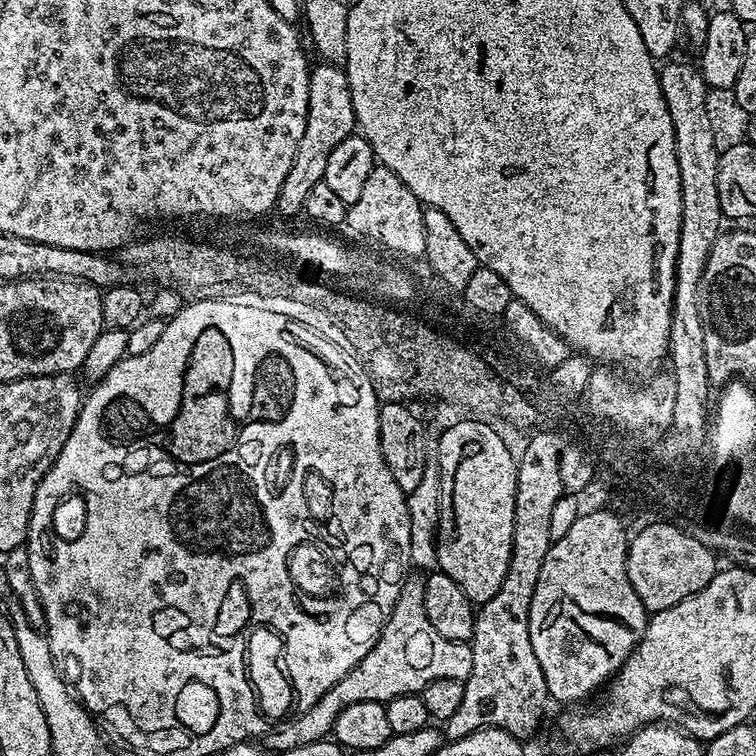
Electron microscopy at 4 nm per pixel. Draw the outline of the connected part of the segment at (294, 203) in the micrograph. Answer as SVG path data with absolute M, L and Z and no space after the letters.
M320 62L317 65L317 68L315 65L308 74L306 130L302 130L298 150L294 150L294 162L290 166L290 174L286 174L286 182L282 182L282 190L276 199L276 208L284 216L299 217L303 213L310 189L324 180L326 162L330 162L330 154L334 154L338 142L342 142L357 131L348 73L339 64Z

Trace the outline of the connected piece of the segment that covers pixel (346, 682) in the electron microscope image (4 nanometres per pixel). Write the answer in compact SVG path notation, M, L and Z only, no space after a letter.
M409 575L400 586L396 599L396 609L385 622L379 638L374 642L370 654L346 674L310 710L300 716L289 719L272 729L263 737L265 749L273 748L276 754L290 750L290 746L302 746L306 742L323 740L331 733L334 722L346 706L354 706L354 702L378 702L385 705L389 700L402 694L421 693L424 687L438 678L458 678L467 680L470 666L474 666L471 643L450 642L430 626L430 618L426 618L424 605L424 576Z

